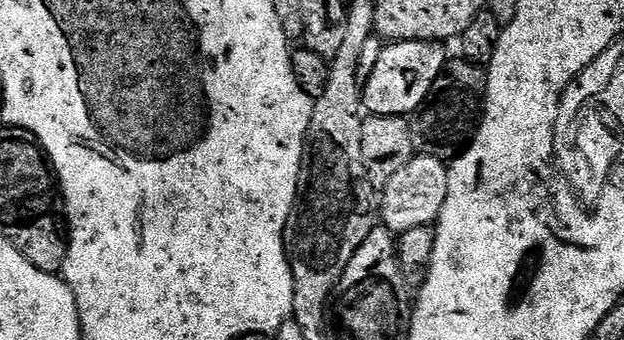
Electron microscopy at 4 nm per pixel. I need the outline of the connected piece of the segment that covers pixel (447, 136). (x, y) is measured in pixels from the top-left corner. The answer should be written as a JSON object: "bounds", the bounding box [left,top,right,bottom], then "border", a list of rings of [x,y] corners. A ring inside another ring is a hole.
{"bounds":[410,60,487,155],"border":[[[458,60],[440,73],[437,84],[429,92],[418,111],[410,115],[413,148],[419,154],[438,155],[439,150],[462,152],[470,146],[483,116],[483,103],[487,100],[487,76],[482,66]]]}

